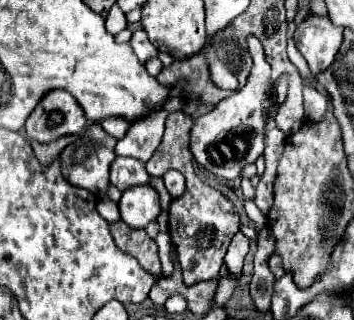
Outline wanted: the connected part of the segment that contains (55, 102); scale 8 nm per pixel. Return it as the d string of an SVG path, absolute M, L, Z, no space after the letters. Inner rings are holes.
M63 91L47 93L25 121L25 133L41 143L51 143L63 135L79 133L85 127L85 113L79 103Z

